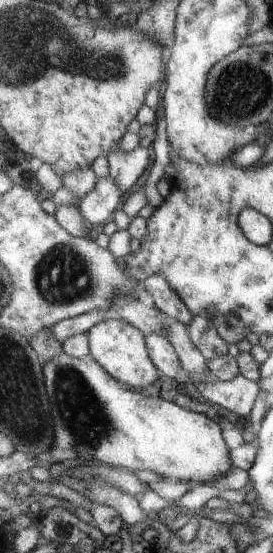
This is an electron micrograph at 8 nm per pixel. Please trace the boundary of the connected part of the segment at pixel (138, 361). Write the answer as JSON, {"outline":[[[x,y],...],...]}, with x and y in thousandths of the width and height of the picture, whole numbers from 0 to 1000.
{"outline":[[[396,573],[341,590],[322,600],[330,644],[366,656],[425,687],[451,691],[465,700],[535,707],[542,694],[564,694],[593,682],[582,664],[553,647],[538,613],[520,597],[454,577]]]}

